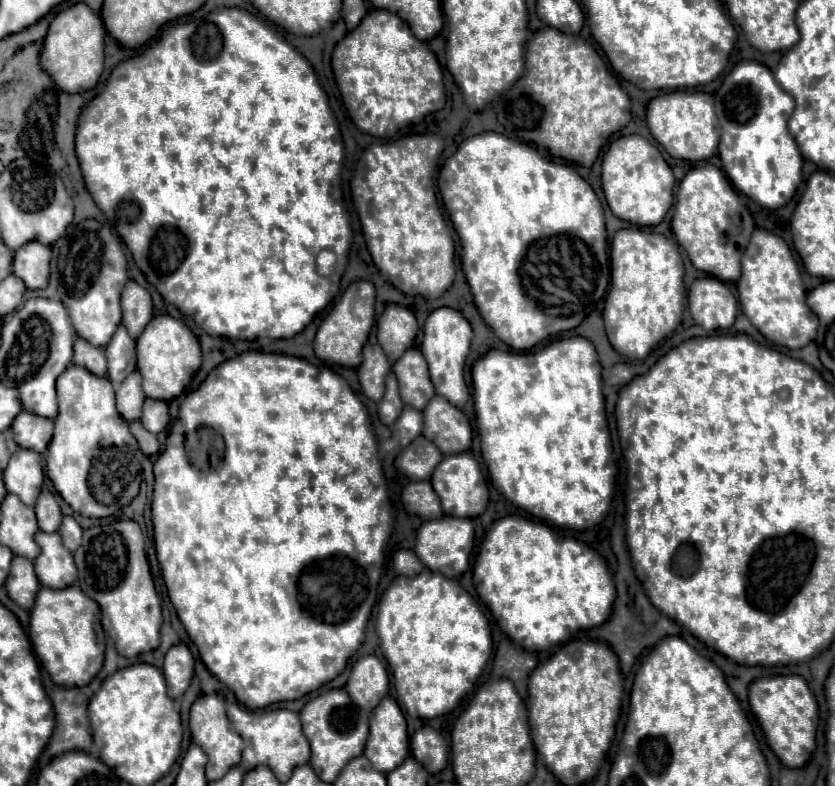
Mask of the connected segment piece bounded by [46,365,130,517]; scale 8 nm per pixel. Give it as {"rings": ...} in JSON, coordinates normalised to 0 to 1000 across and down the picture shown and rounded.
{"rings":[[[81,464],[79,472],[67,482],[67,497],[69,497],[69,531],[65,533],[65,556],[62,556],[62,561],[57,566],[57,574],[55,574],[55,599],[57,599],[57,607],[65,615],[67,625],[74,630],[74,635],[91,653],[103,655],[103,658],[129,658],[129,655],[137,655],[144,645],[141,642],[129,645],[129,642],[115,640],[115,635],[108,630],[108,622],[105,622],[105,615],[103,615],[113,574],[117,569],[132,569],[132,566],[146,569],[156,559],[153,538],[139,523],[134,487],[127,480],[115,480],[115,477],[105,475],[103,469],[96,469],[93,464]]]}

